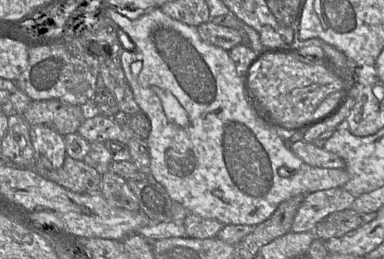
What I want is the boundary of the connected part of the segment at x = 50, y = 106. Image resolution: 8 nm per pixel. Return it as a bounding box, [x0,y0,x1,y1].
[23,99,85,136]

